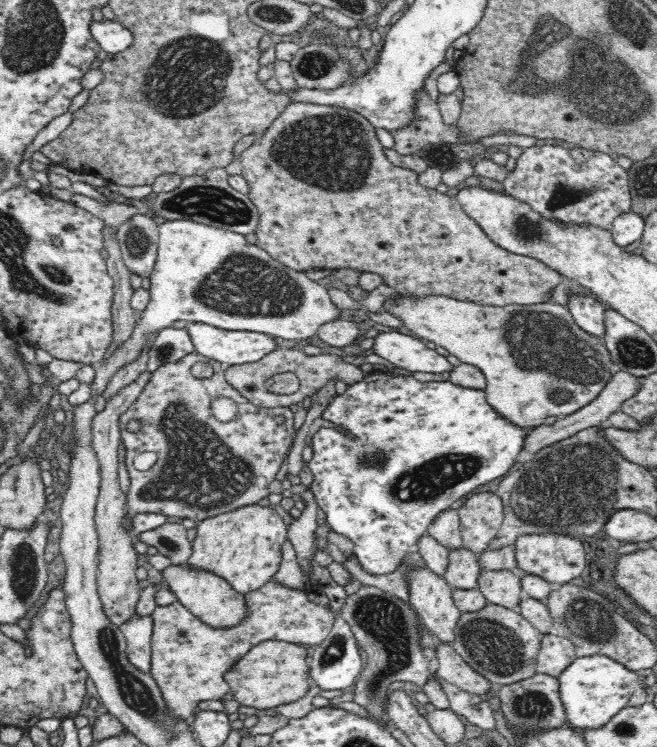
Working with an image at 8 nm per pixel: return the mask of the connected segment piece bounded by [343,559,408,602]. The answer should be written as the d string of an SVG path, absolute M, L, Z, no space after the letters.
M357 559L346 560L344 566L361 582L362 587L375 586L384 590L388 594L393 594L402 600L408 602L408 585L404 579L404 567L399 567L393 573L387 574L370 574L366 572Z

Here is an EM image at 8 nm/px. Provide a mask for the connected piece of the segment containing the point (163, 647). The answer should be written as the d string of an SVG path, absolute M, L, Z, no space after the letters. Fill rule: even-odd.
M270 578L258 590L244 593L246 614L236 626L214 628L194 616L180 601L168 606L156 605L153 613L151 660L149 673L156 681L166 703L166 713L174 723L184 721L192 727L199 704L206 700L222 700L230 692L224 675L253 646L267 640L295 645L320 644L334 626L334 613L328 605L321 605L308 597L318 587L308 583L303 589L288 587Z

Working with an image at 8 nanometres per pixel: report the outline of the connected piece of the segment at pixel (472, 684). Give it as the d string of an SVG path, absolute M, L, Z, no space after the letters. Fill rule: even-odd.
M440 642L434 646L431 655L438 659L435 675L443 678L446 682L455 684L468 693L482 696L486 695L491 687L495 687L490 681L474 671L450 643Z

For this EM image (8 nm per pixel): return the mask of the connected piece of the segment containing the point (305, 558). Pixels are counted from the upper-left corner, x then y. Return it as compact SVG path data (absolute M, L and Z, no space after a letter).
M304 484L292 486L293 493L299 494L305 502L305 507L301 510L297 518L292 518L287 526L287 538L290 540L296 553L298 553L298 563L308 574L308 565L312 556L315 556L314 550L314 531L318 526L319 506L316 497L309 487Z

